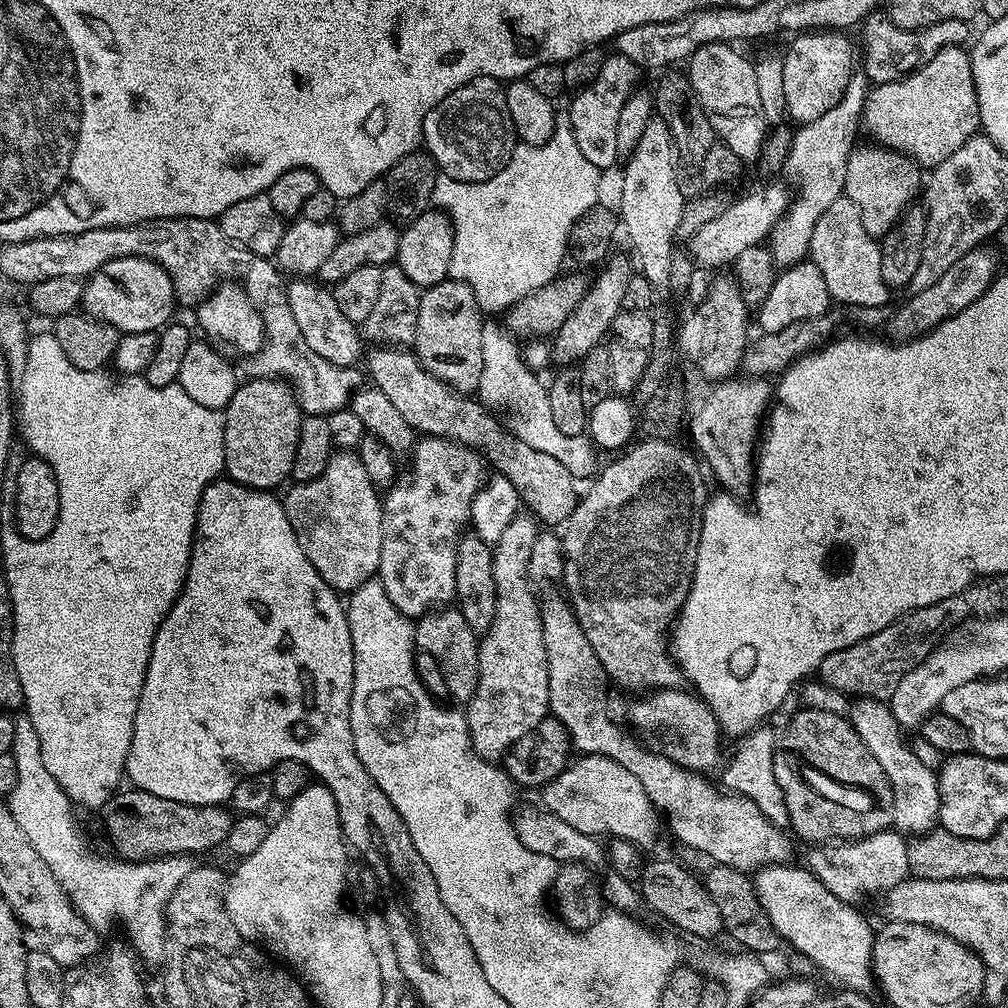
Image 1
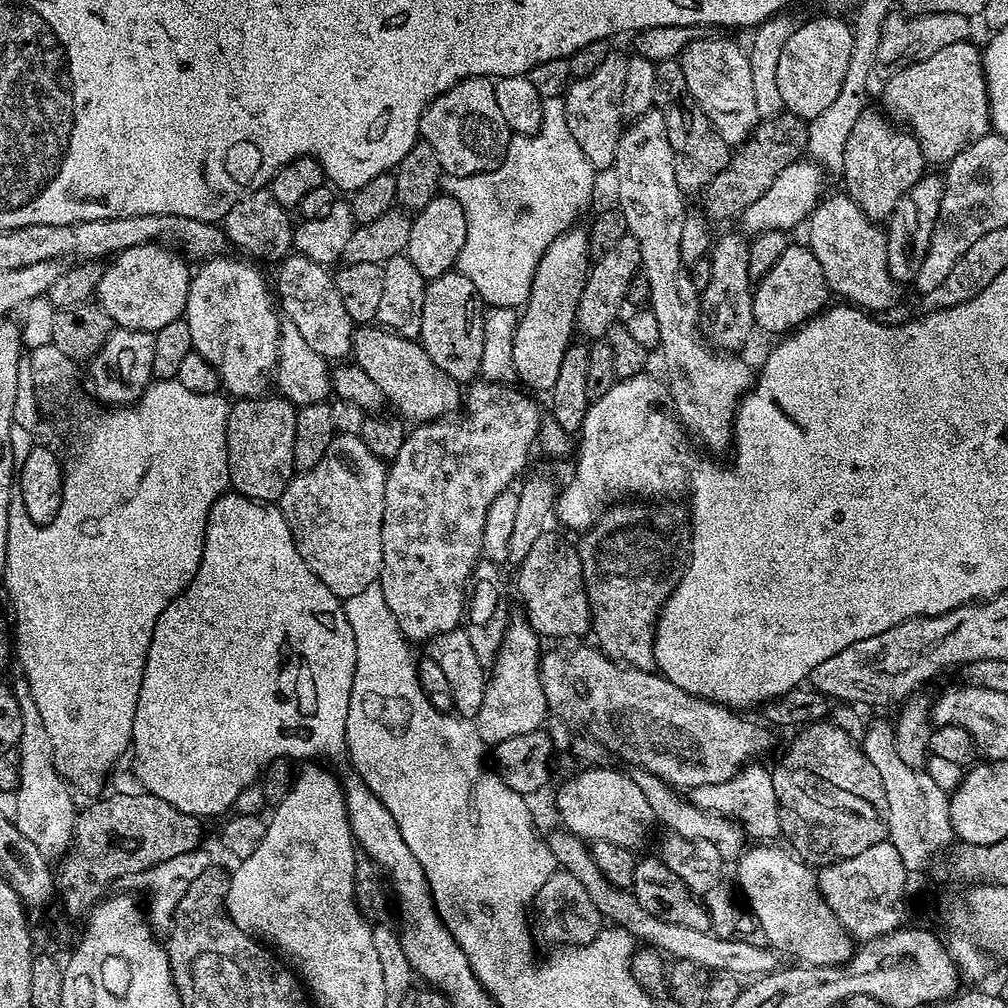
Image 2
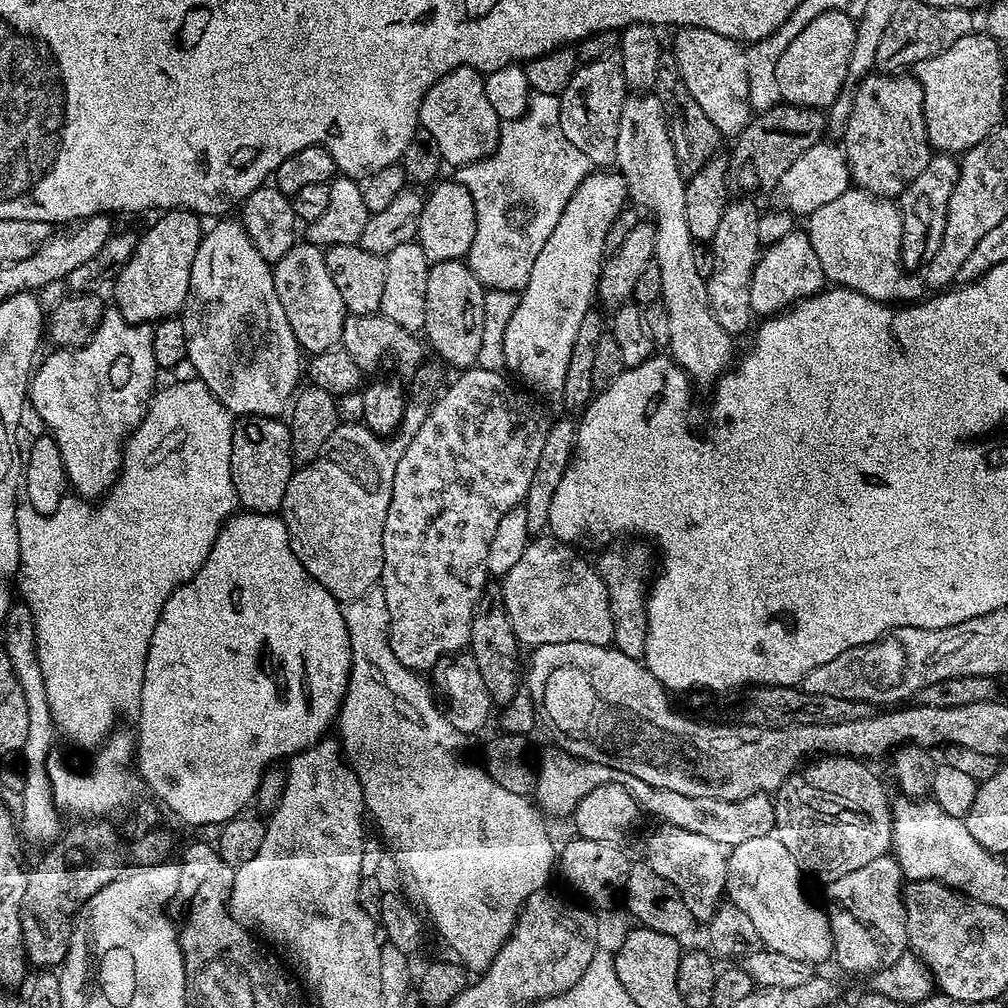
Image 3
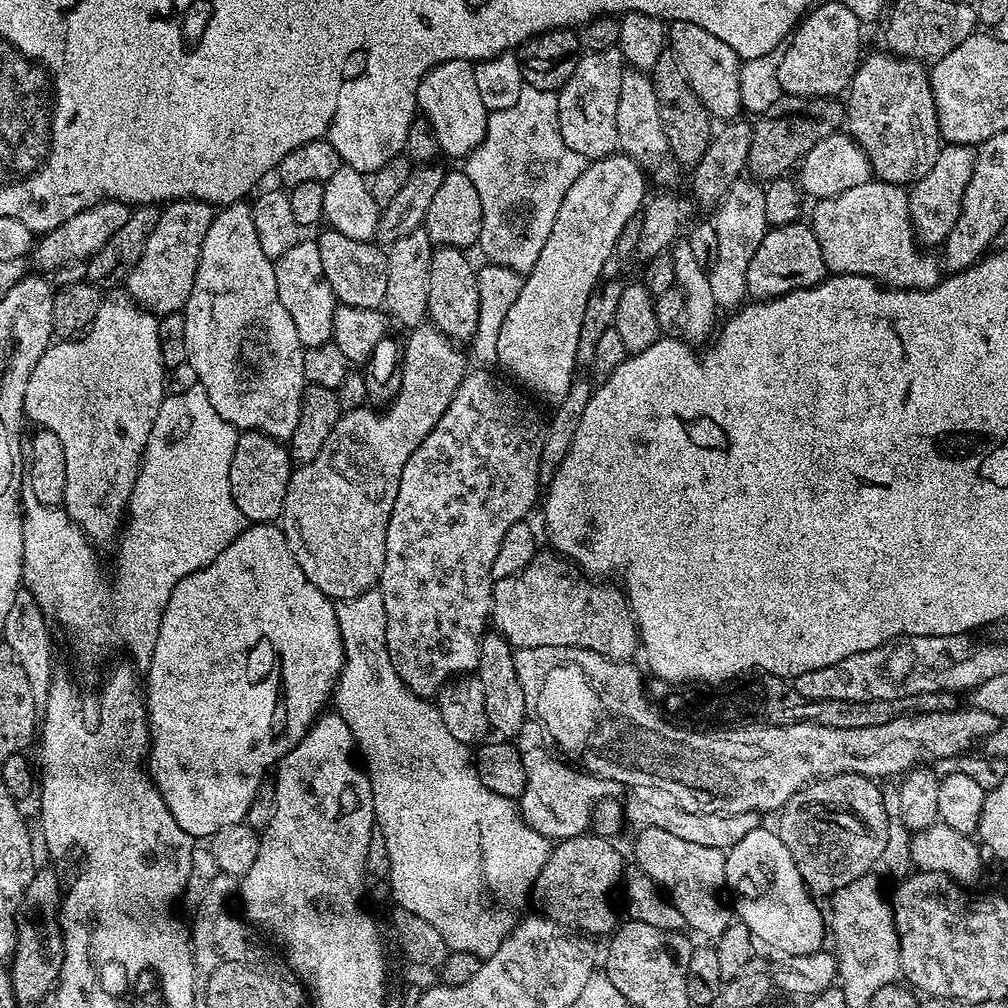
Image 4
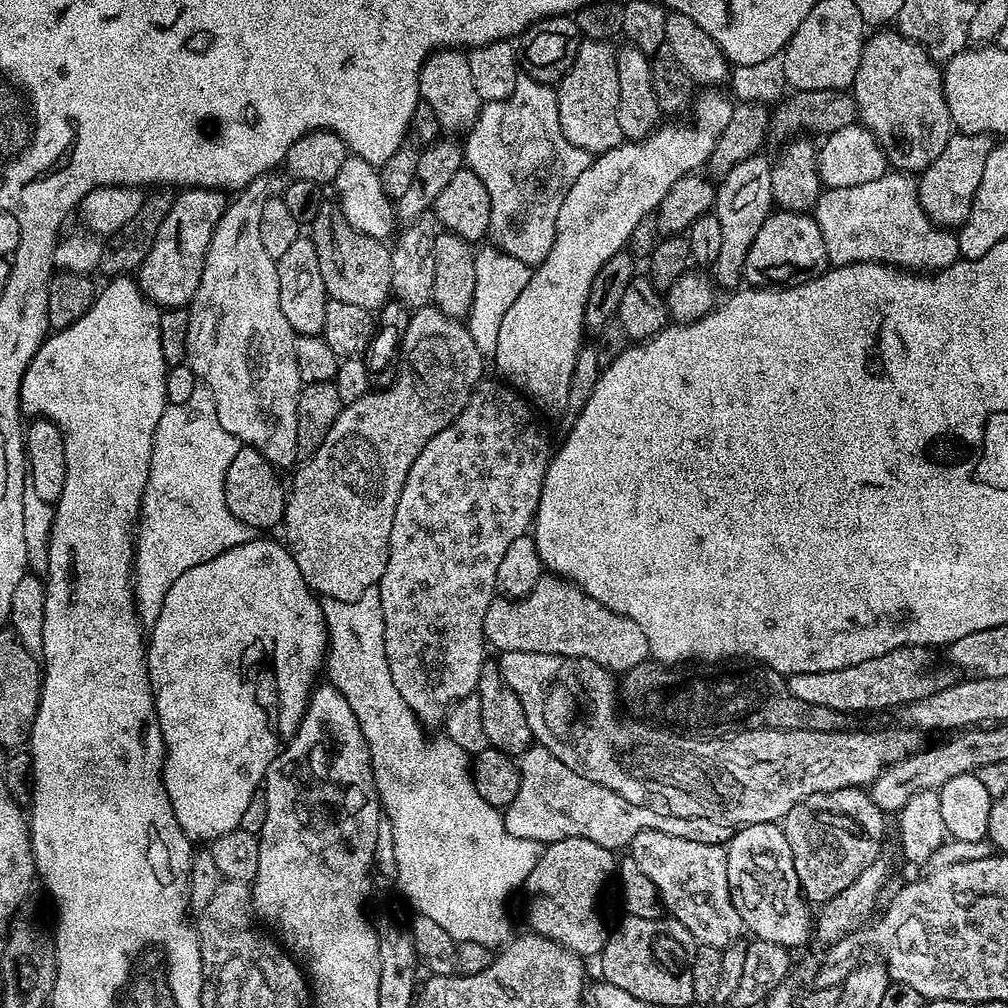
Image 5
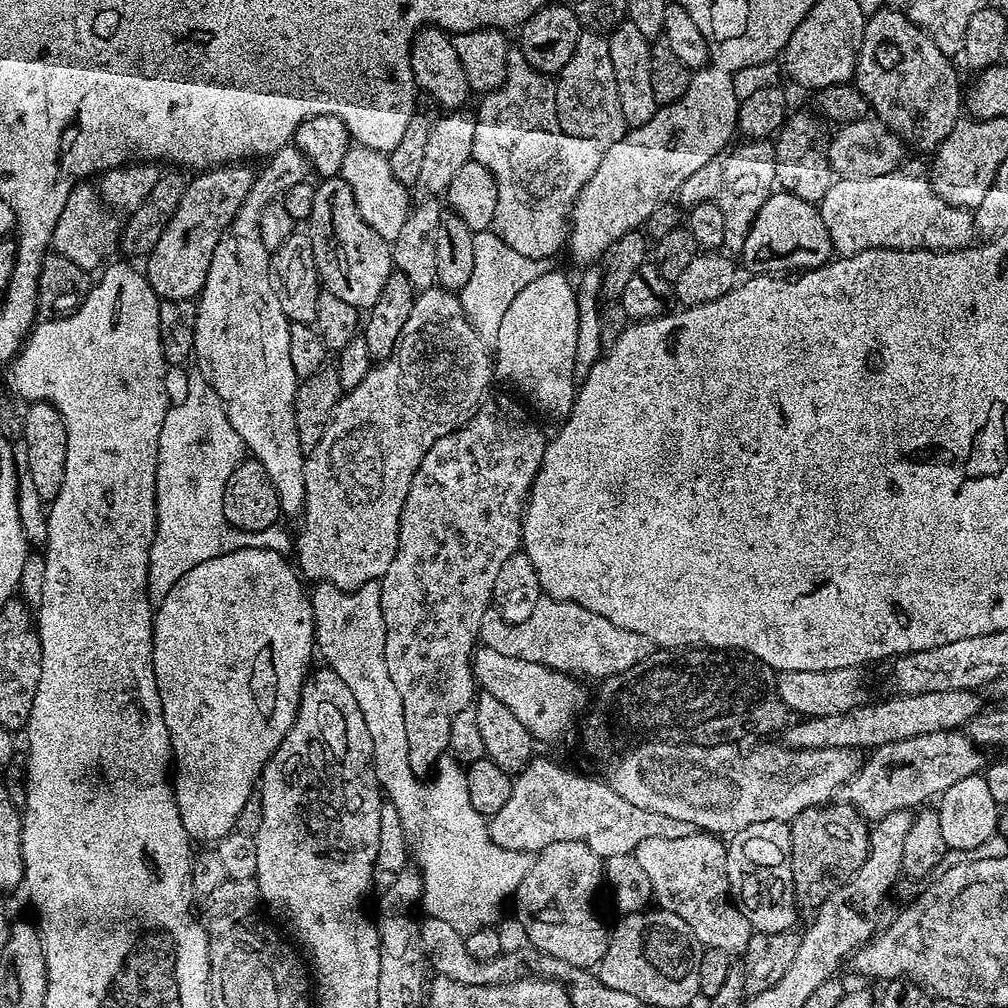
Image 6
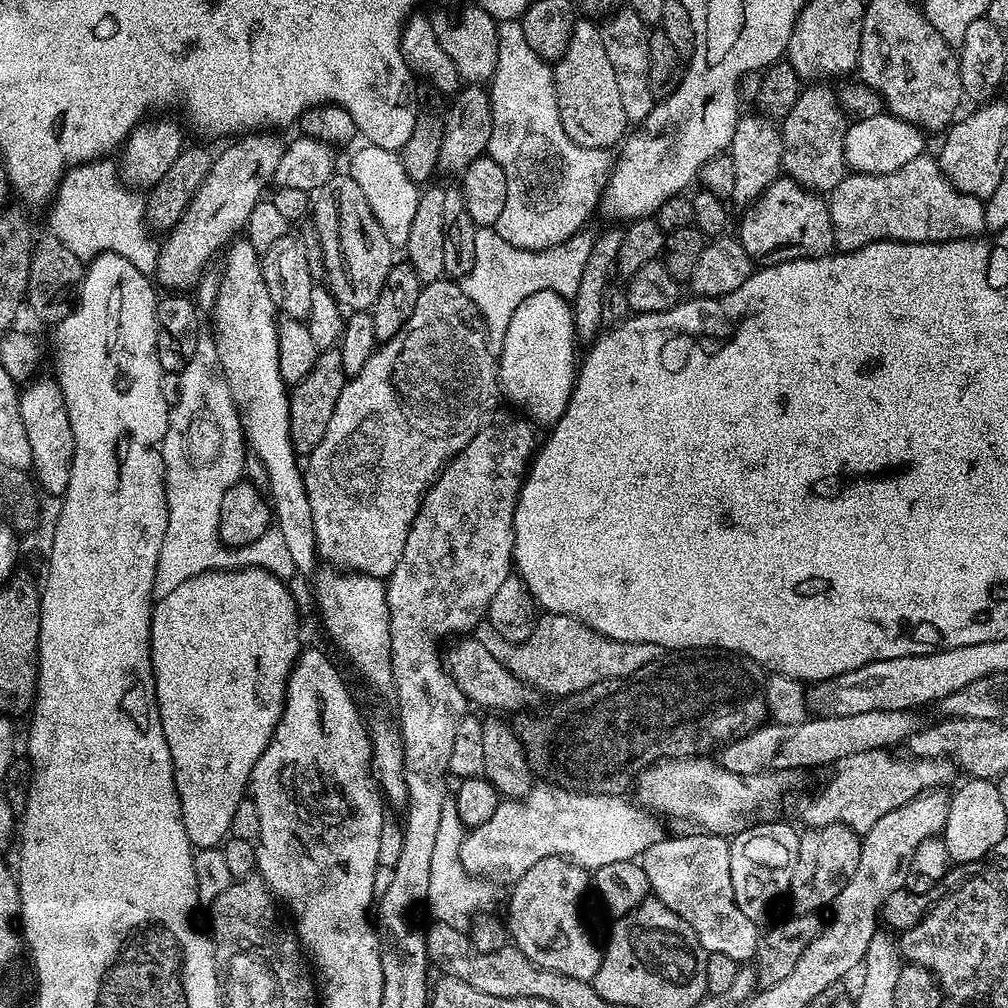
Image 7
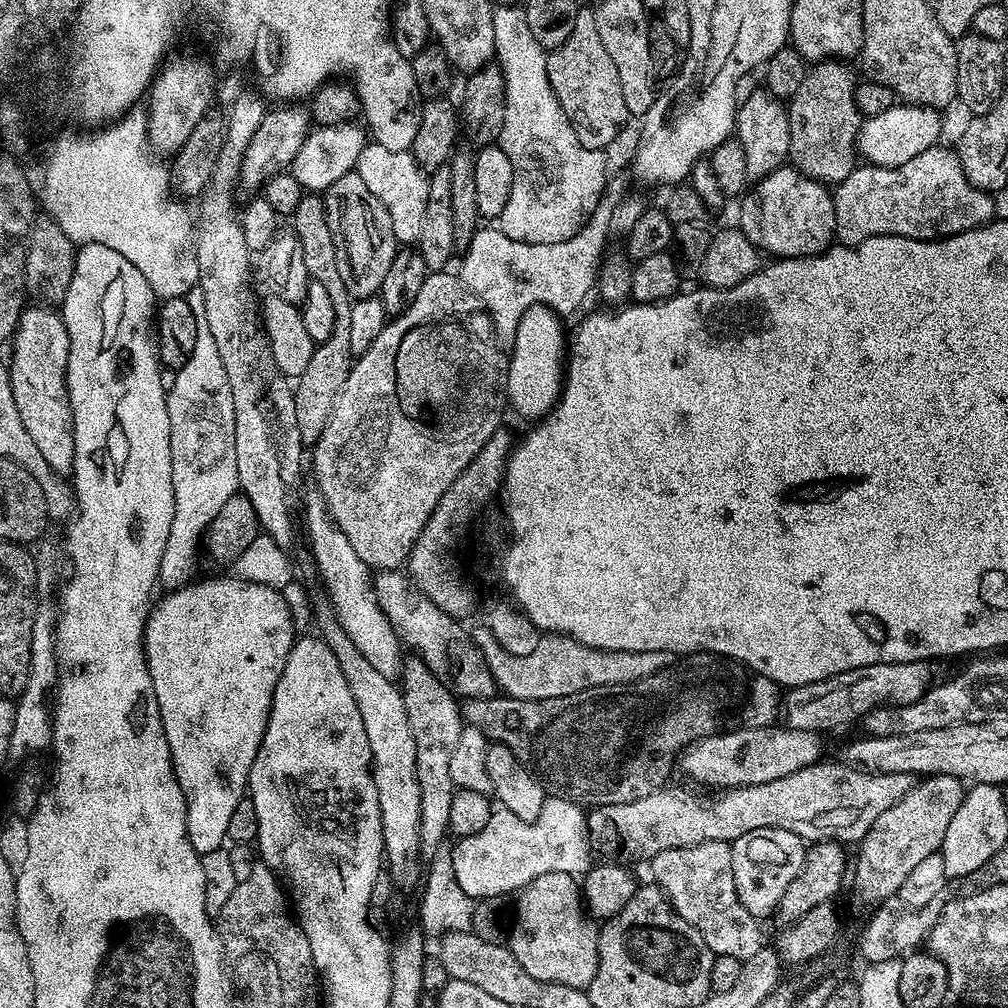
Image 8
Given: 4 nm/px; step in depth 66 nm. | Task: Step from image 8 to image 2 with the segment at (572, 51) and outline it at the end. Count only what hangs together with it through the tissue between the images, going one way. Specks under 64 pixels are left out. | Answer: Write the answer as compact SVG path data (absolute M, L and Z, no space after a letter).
M616 50L609 51L602 66L598 66L594 74L573 79L564 96L566 122L570 126L570 134L574 134L574 142L578 142L582 154L586 154L586 158L590 158L590 162L598 170L611 169L616 162L616 147L622 131L620 107L628 59L627 55Z

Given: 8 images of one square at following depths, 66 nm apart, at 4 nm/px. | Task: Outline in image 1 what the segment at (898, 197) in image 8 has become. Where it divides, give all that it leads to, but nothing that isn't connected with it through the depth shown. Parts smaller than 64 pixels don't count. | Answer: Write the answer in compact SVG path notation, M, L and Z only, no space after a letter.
M840 196L822 214L810 238L809 253L812 263L822 270L826 290L830 290L837 305L848 304L858 308L884 308L887 305L890 289L882 280L881 241L866 232L858 206L854 206L847 196Z

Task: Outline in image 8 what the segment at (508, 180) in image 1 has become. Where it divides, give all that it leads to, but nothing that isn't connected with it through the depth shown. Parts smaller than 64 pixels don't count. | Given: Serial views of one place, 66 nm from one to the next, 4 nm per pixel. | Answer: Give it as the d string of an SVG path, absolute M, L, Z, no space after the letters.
M496 6L493 7L492 13L496 47L494 60L504 75L504 121L498 146L504 151L506 158L510 158L510 166L514 166L510 202L506 202L506 210L502 210L502 214L498 217L498 227L502 234L506 234L506 238L514 238L514 242L531 244L566 242L566 238L574 238L574 234L581 232L588 223L590 214L594 214L610 175L608 160L601 149L587 148L582 146L582 142L578 142L550 86L550 78L546 74L548 52L531 33L530 22L526 22L523 7Z

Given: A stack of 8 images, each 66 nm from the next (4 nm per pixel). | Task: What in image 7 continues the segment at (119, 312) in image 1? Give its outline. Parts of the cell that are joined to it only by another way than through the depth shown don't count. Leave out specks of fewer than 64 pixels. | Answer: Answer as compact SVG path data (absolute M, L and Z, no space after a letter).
M246 134L237 144L217 155L206 174L202 186L186 206L184 217L167 233L156 253L155 279L165 284L165 289L184 294L195 289L205 275L208 263L216 251L223 249L247 229L250 210L269 191L274 181L274 170L284 153L285 141L276 134Z

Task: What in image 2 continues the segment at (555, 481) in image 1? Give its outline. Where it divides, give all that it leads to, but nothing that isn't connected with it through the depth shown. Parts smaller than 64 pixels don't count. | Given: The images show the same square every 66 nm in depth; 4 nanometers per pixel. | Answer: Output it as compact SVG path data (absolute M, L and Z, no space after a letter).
M370 323L357 327L353 331L350 356L358 367L366 370L366 374L378 385L378 390L382 390L385 401L389 405L393 404L397 408L395 411L413 425L429 424L431 420L442 420L461 411L461 381L450 378L450 374L446 374L446 370L438 370L438 366L434 366L434 362L430 362L430 354L426 354L419 339L407 340L396 332L390 332L387 328Z

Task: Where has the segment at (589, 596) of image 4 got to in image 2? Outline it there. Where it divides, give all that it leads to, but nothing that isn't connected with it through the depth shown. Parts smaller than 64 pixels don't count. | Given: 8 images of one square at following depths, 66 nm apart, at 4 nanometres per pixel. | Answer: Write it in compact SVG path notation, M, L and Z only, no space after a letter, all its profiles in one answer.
M547 531L530 546L526 558L517 567L516 588L520 600L525 608L524 614L531 626L541 637L570 638L580 636L591 629L591 612L589 610L588 596L584 592L584 579L582 578L581 558L579 549L572 543L566 542L557 531Z

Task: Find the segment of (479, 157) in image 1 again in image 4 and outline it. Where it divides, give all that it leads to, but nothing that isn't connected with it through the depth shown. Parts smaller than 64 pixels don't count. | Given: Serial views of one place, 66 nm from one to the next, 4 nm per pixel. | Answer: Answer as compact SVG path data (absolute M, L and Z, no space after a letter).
M451 60L450 62L442 62L438 66L431 68L418 86L416 107L422 113L423 119L428 120L430 126L434 126L438 146L445 157L448 155L466 158L486 138L486 126L488 125L490 113L486 102L482 102L482 93L479 92L478 81L474 78L475 73L473 61Z

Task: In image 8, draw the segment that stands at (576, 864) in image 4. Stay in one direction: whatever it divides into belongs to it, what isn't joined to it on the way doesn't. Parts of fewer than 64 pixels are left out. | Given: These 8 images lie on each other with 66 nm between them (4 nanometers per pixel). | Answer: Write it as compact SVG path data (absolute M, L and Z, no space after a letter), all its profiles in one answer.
M570 872L542 874L520 889L515 900L516 917L511 917L506 944L522 970L542 982L587 989L598 970L600 934L592 917L586 914L577 877Z

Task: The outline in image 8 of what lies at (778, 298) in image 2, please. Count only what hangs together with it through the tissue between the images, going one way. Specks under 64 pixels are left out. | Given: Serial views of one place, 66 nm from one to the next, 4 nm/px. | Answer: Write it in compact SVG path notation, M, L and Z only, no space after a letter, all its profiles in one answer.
M791 166L775 168L769 176L755 181L743 193L740 204L738 227L750 238L750 242L761 253L769 252L772 258L791 258L794 256L818 256L833 247L836 240L836 215L834 214L833 193L819 180L811 180Z

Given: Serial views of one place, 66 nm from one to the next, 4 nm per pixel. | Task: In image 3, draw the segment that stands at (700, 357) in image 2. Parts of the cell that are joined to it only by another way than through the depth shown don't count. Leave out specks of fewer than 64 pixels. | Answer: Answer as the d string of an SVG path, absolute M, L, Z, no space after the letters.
M632 94L625 100L616 139L615 167L626 182L631 203L637 209L645 208L653 216L649 217L656 225L654 263L662 274L662 303L670 318L667 351L671 359L675 360L676 365L697 385L715 385L720 377L729 371L733 363L733 337L714 318L708 297L708 281L698 274L694 266L694 241L686 222L686 176L681 172L680 164L674 154L674 146L668 133L668 118L664 114L664 104L658 102L655 94Z

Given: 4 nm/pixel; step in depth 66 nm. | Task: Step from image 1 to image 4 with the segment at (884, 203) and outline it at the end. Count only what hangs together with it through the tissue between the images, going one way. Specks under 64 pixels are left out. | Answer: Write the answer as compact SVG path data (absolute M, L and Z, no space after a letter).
M887 50L865 55L849 84L846 93L846 132L866 155L872 167L872 175L887 184L911 186L929 173L942 147L940 123L936 113L936 99L932 89L929 69L919 60L894 56Z

